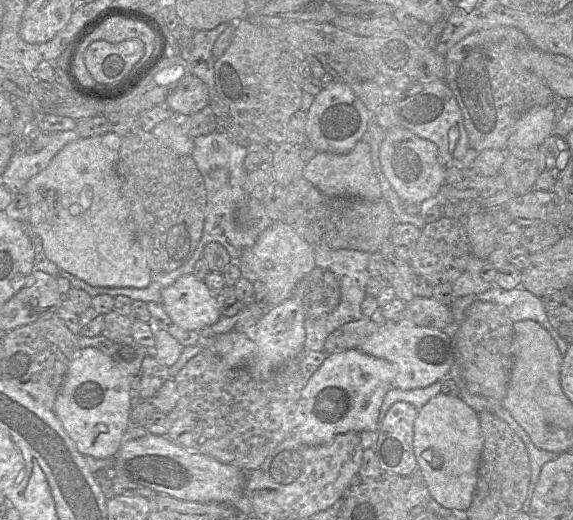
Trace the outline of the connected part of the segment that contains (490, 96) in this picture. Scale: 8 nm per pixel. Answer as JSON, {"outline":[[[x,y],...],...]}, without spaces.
{"outline":[[[511,26],[472,33],[445,54],[445,83],[461,110],[470,149],[505,150],[521,116],[534,106],[546,106],[555,94],[517,58],[518,50],[530,46],[527,36]]]}

